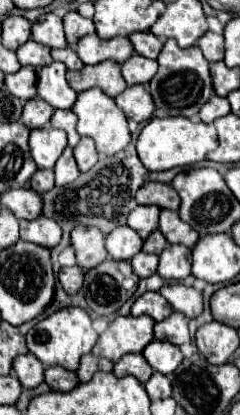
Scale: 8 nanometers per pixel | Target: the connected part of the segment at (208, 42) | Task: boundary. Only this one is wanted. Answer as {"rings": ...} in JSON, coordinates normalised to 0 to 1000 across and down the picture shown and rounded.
{"rings":[[[863,77],[854,87],[838,87],[838,96],[821,101],[821,111],[838,116],[838,125],[854,130],[854,140],[871,149],[929,145],[929,82]]]}

